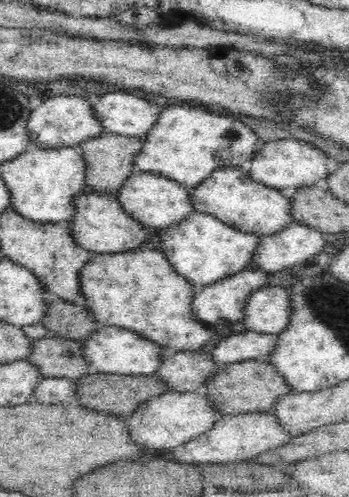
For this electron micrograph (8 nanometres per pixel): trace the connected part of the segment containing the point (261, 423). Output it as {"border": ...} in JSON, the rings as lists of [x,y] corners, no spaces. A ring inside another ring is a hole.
{"border":[[[272,411],[256,413],[240,413],[238,415],[223,415],[214,425],[186,442],[186,445],[180,445],[172,449],[172,453],[166,453],[169,459],[176,459],[180,463],[234,463],[234,461],[249,460],[268,449],[280,447],[286,441],[290,441],[290,434],[278,423],[278,418]]]}

